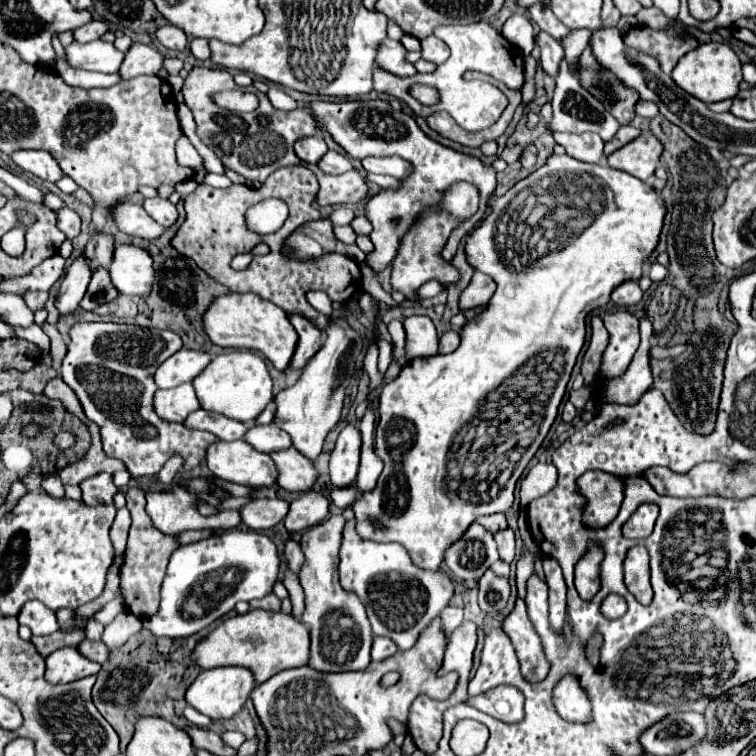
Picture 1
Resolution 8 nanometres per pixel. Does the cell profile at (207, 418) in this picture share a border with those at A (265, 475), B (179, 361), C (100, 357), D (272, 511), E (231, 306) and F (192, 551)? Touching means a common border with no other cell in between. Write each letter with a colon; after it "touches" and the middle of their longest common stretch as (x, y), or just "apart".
A: touches (230, 441)
B: apart
C: touches (203, 430)
D: apart
E: apart
F: apart

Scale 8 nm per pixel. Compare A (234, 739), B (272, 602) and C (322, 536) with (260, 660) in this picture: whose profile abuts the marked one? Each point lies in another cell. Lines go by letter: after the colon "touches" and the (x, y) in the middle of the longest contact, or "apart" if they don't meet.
A: apart
B: touches (265, 610)
C: touches (310, 639)

